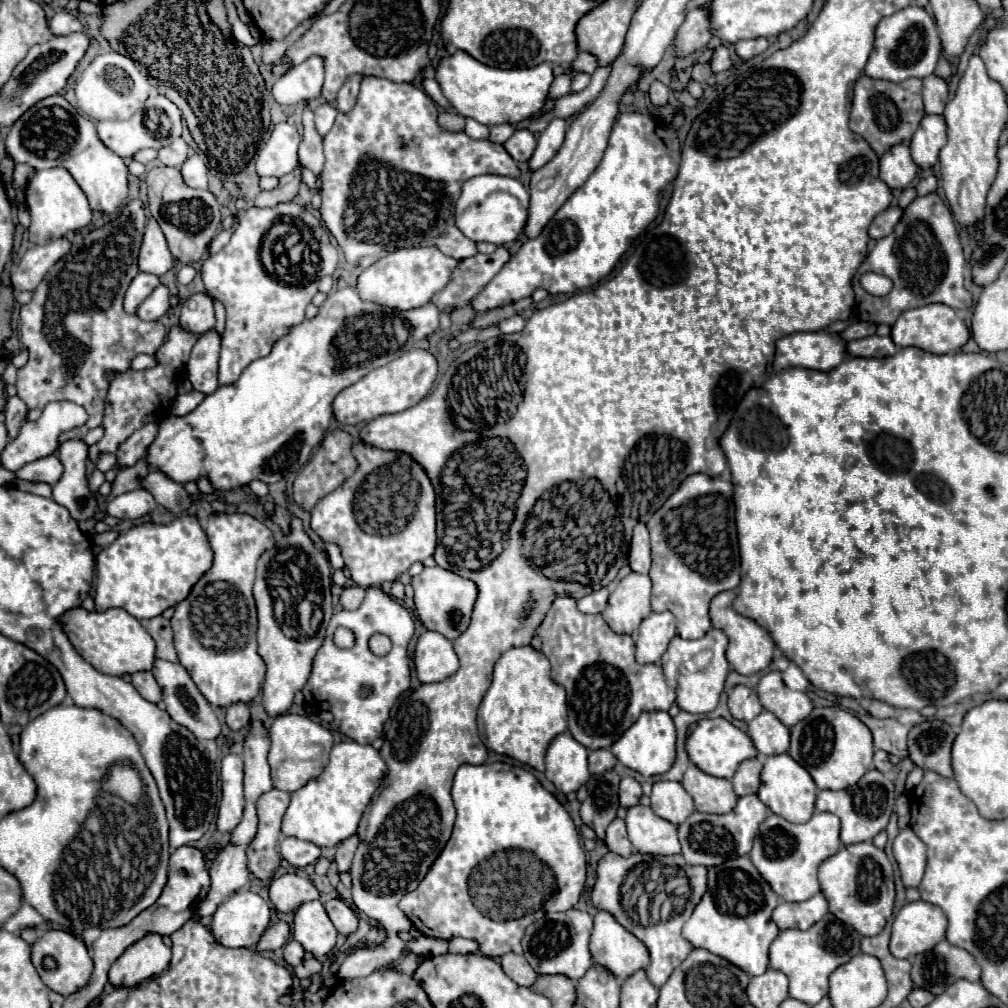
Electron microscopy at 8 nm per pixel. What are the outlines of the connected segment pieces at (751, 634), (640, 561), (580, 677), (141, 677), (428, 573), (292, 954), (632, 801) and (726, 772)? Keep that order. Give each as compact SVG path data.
M734 591L718 593L710 603L710 619L712 619L712 625L716 629L720 629L728 635L730 643L728 643L728 649L726 649L726 659L730 661L734 671L740 673L740 675L754 675L754 673L758 673L758 671L762 671L770 665L772 653L774 653L774 641L772 641L772 637L768 635L766 629L756 625L756 621L742 617L732 609L734 597L736 597Z
M638 523L634 527L628 563L632 571L636 573L648 573L650 569L650 539L648 539L648 529L644 523Z
M558 597L550 605L544 621L536 629L542 641L542 653L552 665L552 679L566 689L568 699L568 729L586 749L610 749L622 733L640 717L644 711L668 711L676 701L676 693L666 685L662 667L640 665L634 659L634 639L630 635L614 633L602 615L586 615L576 607L574 597Z
M138 671L138 673L134 673L132 675L132 685L150 703L158 703L162 699L160 685L156 683L156 679L154 679L154 675L150 671Z
M434 565L434 567L424 567L424 571L420 575L412 577L412 587L414 587L416 611L426 629L438 631L450 641L454 641L456 637L460 637L464 633L464 629L470 623L474 601L478 597L478 587L474 581L464 579L448 569Z
M288 941L286 945L284 945L284 959L286 959L286 963L290 963L292 967L296 967L296 965L300 965L302 963L302 959L304 959L304 947L298 943L298 941Z
M622 777L620 781L620 805L632 807L638 805L638 799L642 795L642 787L634 777Z
M722 717L698 721L688 733L686 749L688 749L688 755L690 755L692 763L698 769L702 769L708 775L724 777L724 779L732 779L742 761L754 759L758 755L752 739L744 731L740 731L738 727L734 727L730 721L726 721Z

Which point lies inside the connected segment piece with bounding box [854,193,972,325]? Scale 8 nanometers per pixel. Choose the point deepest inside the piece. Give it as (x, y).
(933, 270)

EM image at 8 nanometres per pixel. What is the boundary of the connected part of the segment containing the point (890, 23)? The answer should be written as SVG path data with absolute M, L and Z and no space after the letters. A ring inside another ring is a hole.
M904 7L890 17L884 17L876 27L874 49L866 63L866 75L886 81L904 81L908 77L926 77L934 73L936 61L942 53L940 37L934 19L922 7Z

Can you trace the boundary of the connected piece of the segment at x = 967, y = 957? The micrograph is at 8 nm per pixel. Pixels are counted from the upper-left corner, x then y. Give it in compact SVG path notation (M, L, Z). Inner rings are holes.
M940 941L934 949L914 955L910 979L914 987L940 995L958 979L980 981L980 967L966 949Z

